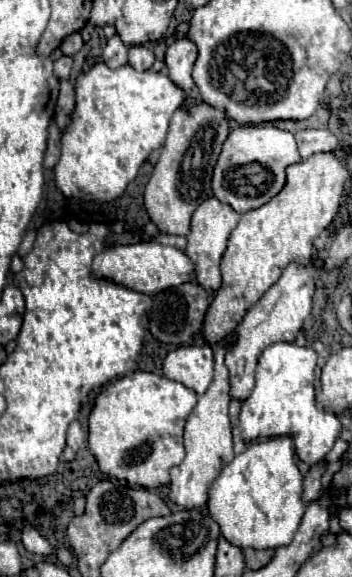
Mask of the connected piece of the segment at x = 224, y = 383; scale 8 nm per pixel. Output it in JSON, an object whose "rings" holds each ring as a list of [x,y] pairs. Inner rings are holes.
{"rings":[[[222,344],[214,350],[214,380],[210,388],[198,398],[198,404],[194,406],[192,414],[186,420],[184,428],[184,446],[186,446],[186,458],[182,464],[170,468],[170,492],[168,498],[186,510],[200,508],[208,500],[208,488],[212,480],[218,476],[218,472],[234,460],[232,450],[232,426],[228,416],[228,404],[230,404],[230,374],[224,364],[224,356],[228,354],[230,344]]]}

